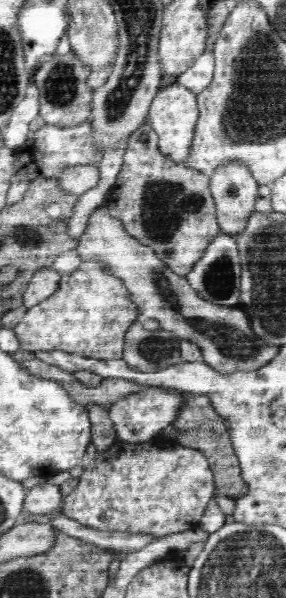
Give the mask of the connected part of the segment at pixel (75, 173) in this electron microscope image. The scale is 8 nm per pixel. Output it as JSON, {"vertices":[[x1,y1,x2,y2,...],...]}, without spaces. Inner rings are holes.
{"vertices":[[77,165,65,168,56,181,63,193,81,196,95,187,100,179,100,170,95,165]]}

